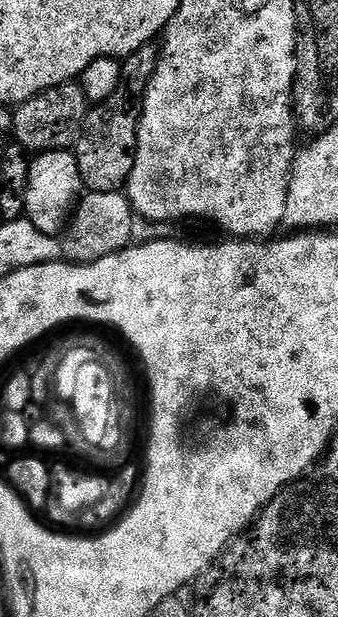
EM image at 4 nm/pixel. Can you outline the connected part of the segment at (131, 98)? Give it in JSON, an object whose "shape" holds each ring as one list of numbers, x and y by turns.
{"shape":[[157,45,140,47,124,59,122,82,103,103,87,109,86,119,72,147,83,187,90,192,121,191,134,167,134,149,138,147,138,121,142,115,142,97,158,63]]}

